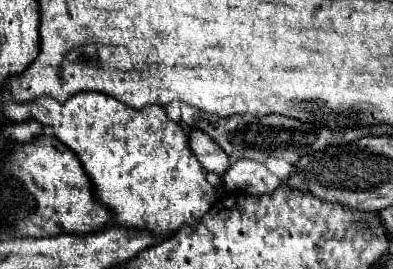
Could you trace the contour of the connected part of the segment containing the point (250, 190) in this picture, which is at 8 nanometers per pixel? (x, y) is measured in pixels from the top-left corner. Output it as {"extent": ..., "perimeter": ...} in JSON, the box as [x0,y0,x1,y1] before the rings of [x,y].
{"extent":[222,160,282,196],"perimeter":[[[238,160],[222,176],[224,192],[244,192],[252,196],[272,194],[282,184],[278,176],[268,172],[256,160]]]}

